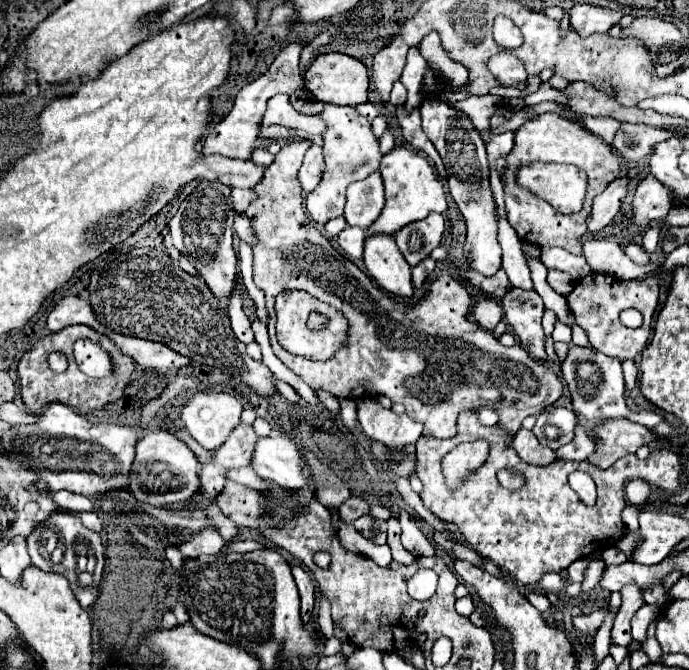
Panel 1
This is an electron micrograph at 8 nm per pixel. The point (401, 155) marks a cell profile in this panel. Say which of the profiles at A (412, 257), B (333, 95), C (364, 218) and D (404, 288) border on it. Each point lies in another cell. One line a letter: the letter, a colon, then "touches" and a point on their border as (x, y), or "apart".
A: touches (417, 222)
B: apart
C: touches (384, 198)
D: touches (380, 234)

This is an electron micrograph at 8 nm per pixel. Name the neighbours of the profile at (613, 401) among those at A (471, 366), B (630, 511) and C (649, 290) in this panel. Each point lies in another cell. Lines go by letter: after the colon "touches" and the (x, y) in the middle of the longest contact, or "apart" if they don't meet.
A: touches (561, 377)
B: apart
C: touches (604, 353)

